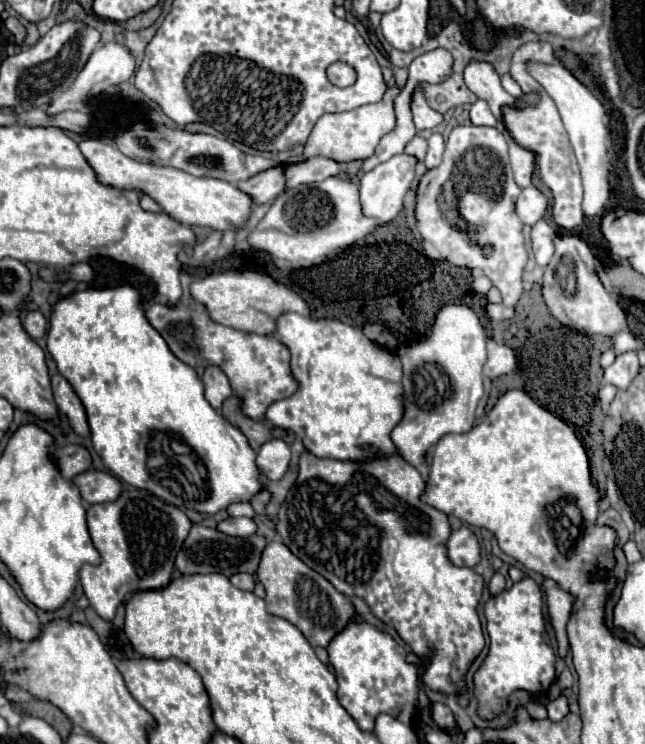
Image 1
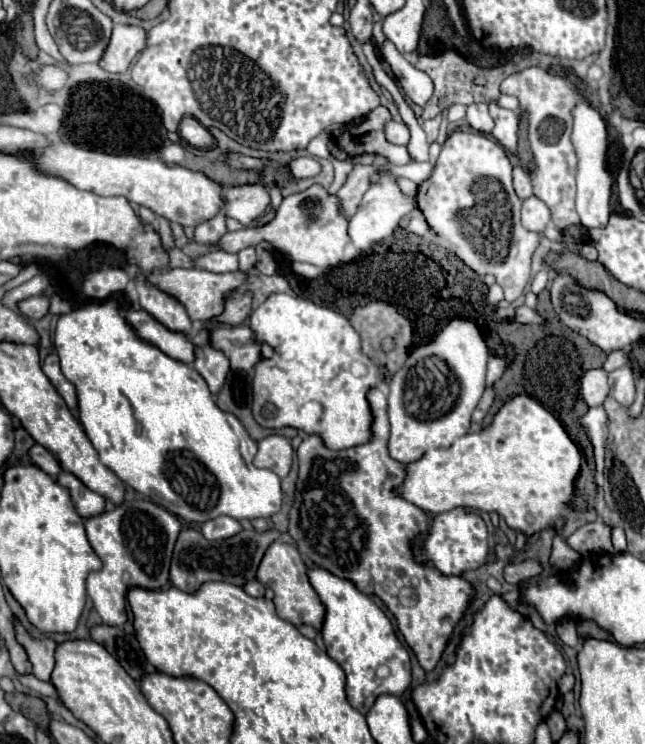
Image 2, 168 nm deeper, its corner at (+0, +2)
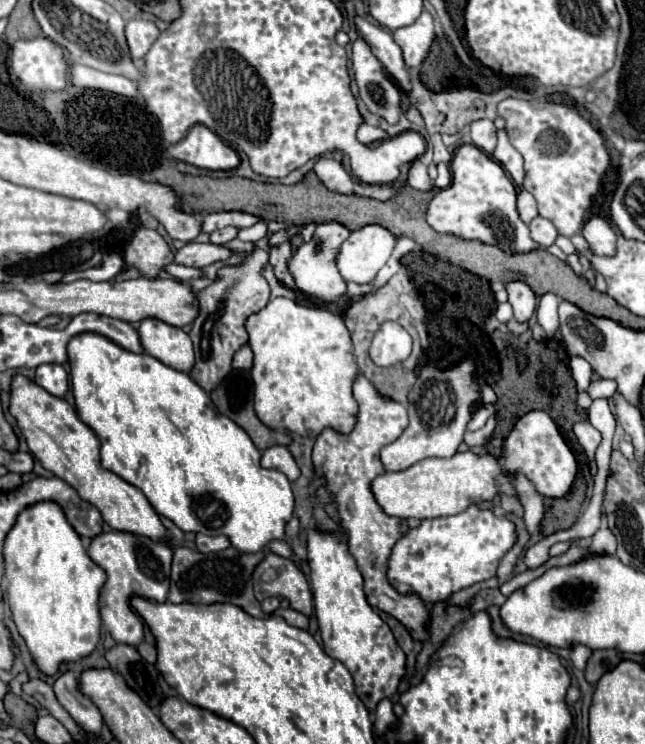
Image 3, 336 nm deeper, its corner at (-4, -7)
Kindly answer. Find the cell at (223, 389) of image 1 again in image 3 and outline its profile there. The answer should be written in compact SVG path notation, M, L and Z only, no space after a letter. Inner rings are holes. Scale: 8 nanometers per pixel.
M254 249L250 257L246 257L238 267L224 267L218 271L218 279L214 285L198 293L200 315L192 323L190 337L194 343L196 363L190 371L192 379L204 387L204 391L214 391L222 379L232 369L232 355L248 343L246 319L258 313L270 301L270 287L266 279L260 275L260 269L268 263L268 253L262 249Z

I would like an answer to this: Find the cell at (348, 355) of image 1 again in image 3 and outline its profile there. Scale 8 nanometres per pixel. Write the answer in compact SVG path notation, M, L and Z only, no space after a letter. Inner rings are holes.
M276 297L262 311L246 321L250 347L254 351L254 409L258 419L270 429L288 429L304 437L318 437L324 429L348 435L356 425L356 399L352 399L352 385L356 381L358 365L352 353L352 339L340 315L320 307L298 305L290 299Z

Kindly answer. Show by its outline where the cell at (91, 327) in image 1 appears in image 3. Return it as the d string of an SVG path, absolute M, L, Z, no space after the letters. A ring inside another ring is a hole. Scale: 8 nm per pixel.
M98 333L72 337L68 363L76 413L102 443L102 467L138 487L158 515L174 521L182 531L226 535L238 551L260 551L272 539L286 537L284 527L294 511L290 481L280 471L262 469L260 451L248 433L219 415L210 395L188 373L150 355L134 355Z

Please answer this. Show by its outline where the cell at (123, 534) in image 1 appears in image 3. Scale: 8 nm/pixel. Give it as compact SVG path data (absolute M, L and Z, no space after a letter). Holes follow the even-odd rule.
M108 531L100 533L90 541L88 547L90 559L106 571L106 583L100 589L100 615L106 631L116 643L138 645L144 637L144 625L136 611L128 611L128 599L132 595L146 597L158 603L168 599L170 589L170 563L172 547L166 541L154 541L146 535L128 533L128 531Z

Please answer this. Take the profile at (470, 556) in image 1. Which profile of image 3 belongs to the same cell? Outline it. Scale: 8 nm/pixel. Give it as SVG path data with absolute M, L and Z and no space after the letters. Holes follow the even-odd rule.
M476 505L458 515L424 519L394 545L388 563L388 581L398 593L416 591L426 603L444 601L460 589L494 577L502 555L514 541L514 523L498 519L492 511Z

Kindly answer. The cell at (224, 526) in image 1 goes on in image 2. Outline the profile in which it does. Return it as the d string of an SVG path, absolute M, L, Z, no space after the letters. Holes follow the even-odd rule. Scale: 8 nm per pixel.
M220 516L214 520L208 520L202 524L202 534L208 540L216 540L216 538L230 538L232 534L238 534L242 530L240 522L230 518L230 516Z

